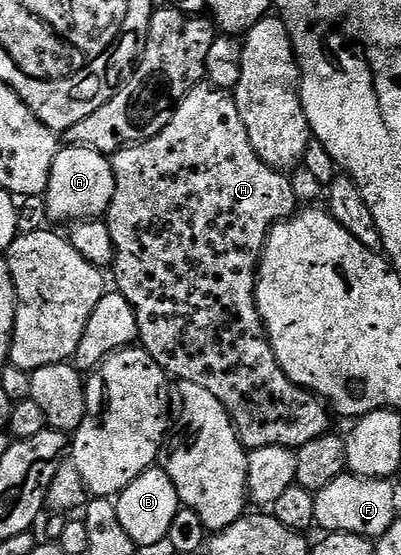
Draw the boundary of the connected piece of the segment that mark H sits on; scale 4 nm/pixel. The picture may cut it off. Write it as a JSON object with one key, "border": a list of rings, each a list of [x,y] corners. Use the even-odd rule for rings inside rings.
{"border":[[[208,82],[197,84],[185,95],[171,122],[167,122],[167,126],[163,126],[163,130],[159,130],[155,138],[142,140],[139,144],[130,144],[120,152],[112,153],[111,159],[115,174],[115,194],[107,213],[107,223],[111,230],[111,242],[117,251],[113,255],[111,276],[113,272],[114,278],[117,279],[116,291],[121,292],[123,298],[127,298],[127,302],[131,302],[135,310],[140,347],[144,348],[147,354],[151,354],[151,358],[155,358],[155,362],[159,362],[159,366],[174,381],[195,382],[195,386],[211,390],[211,394],[219,398],[219,402],[233,420],[238,437],[246,449],[266,448],[278,444],[296,450],[311,442],[311,438],[326,435],[330,431],[330,409],[320,396],[314,396],[312,392],[299,387],[283,374],[271,350],[265,334],[265,324],[257,309],[257,269],[261,263],[261,254],[265,251],[265,240],[279,221],[289,219],[298,211],[299,202],[295,198],[295,190],[291,190],[289,176],[284,171],[267,166],[267,162],[263,162],[259,154],[255,154],[255,146],[251,146],[247,138],[247,126],[243,126],[243,118],[239,114],[236,95]]]}

